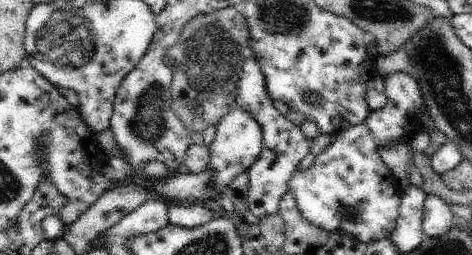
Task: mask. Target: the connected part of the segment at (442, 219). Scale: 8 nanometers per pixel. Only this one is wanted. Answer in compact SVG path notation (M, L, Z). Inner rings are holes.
M433 194L426 196L422 213L422 230L425 239L441 237L454 226L454 214L449 206L440 196Z

